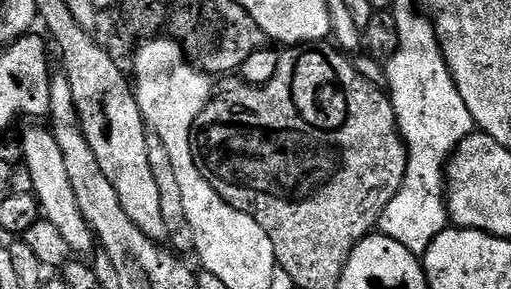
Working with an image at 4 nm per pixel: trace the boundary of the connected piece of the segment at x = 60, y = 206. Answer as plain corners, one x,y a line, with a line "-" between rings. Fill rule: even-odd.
48,128
29,129
19,137
23,167
31,171
31,179
35,182
32,194
37,199
44,220
51,222
63,239
67,239
70,254
92,254
95,249
95,234
93,229
83,219
83,211
79,211
79,199
75,199
75,187
71,187
71,178
67,176
67,166
63,159
63,151
59,151
59,143

